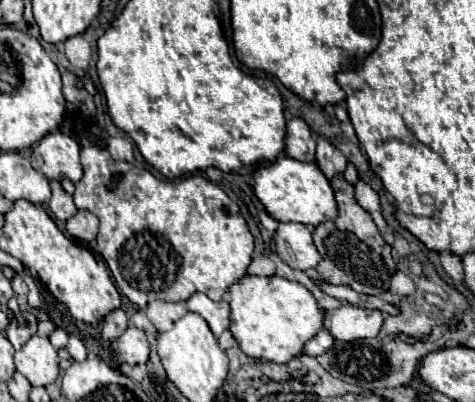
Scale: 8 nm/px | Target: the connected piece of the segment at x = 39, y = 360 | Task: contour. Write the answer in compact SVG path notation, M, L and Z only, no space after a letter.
M32 336L16 352L16 370L24 374L32 386L48 386L58 378L58 352L48 338Z

